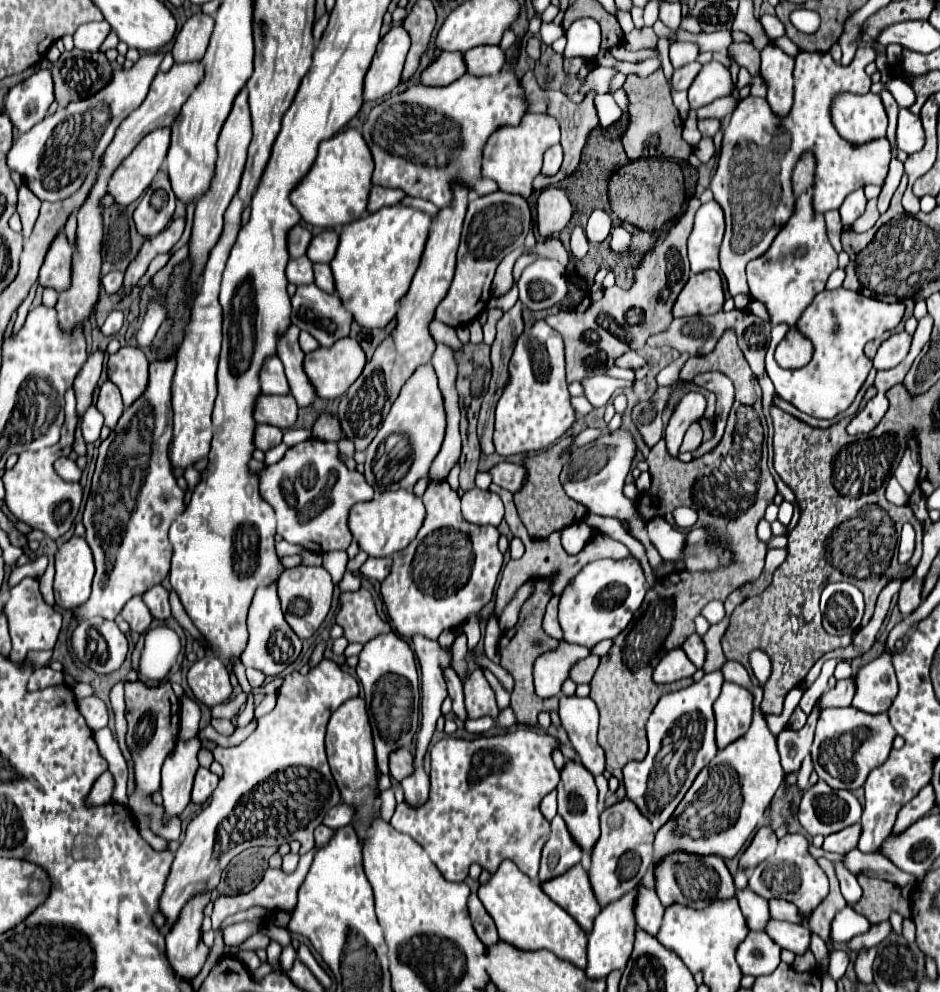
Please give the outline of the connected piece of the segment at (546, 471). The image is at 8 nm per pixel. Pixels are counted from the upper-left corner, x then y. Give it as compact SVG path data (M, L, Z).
M562 438L554 446L544 450L542 454L524 458L524 464L526 464L526 470L530 474L530 480L528 480L526 486L522 486L522 490L518 490L514 494L514 504L516 504L516 510L518 510L518 516L520 516L522 524L526 526L526 530L528 530L528 534L532 538L546 538L550 532L566 528L566 526L570 526L572 522L580 520L586 514L584 508L580 508L574 500L570 500L564 494L564 490L560 486L560 480L558 480L560 470L562 470L562 460L560 460L558 454L570 442L572 442L572 438Z

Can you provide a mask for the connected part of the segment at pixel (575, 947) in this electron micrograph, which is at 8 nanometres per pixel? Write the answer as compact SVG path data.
M504 860L490 880L480 884L478 898L482 900L486 912L490 912L498 936L504 942L510 942L520 950L546 948L578 968L586 966L586 932L580 930L578 922L566 910L562 910L544 894L544 890L540 890L540 884L534 884L530 878L526 878L518 866L514 866L514 862Z

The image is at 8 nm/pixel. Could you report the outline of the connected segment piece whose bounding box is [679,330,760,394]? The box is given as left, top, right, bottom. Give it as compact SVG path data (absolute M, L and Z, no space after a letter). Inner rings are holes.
M726 330L718 340L716 348L702 356L702 358L689 358L682 367L679 378L691 381L699 373L708 370L724 372L736 386L736 394L760 394L760 384L754 378L742 350L736 344L734 330Z

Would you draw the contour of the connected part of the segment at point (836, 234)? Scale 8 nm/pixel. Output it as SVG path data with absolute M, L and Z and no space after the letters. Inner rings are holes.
M828 210L824 214L826 218L826 234L828 234L828 240L832 244L832 248L836 252L842 252L842 244L840 244L840 234L842 234L842 222L840 222L840 214L838 210Z

